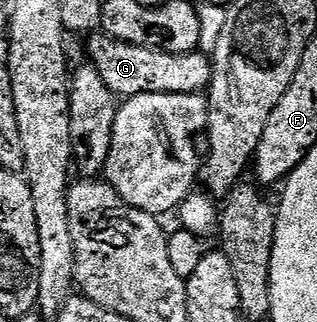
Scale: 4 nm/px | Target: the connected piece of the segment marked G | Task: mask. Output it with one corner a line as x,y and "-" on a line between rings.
105,32
91,33
86,50
91,67
98,70
107,88
117,97
148,93
203,93
212,82
211,57
203,51
173,54
156,48
122,42

